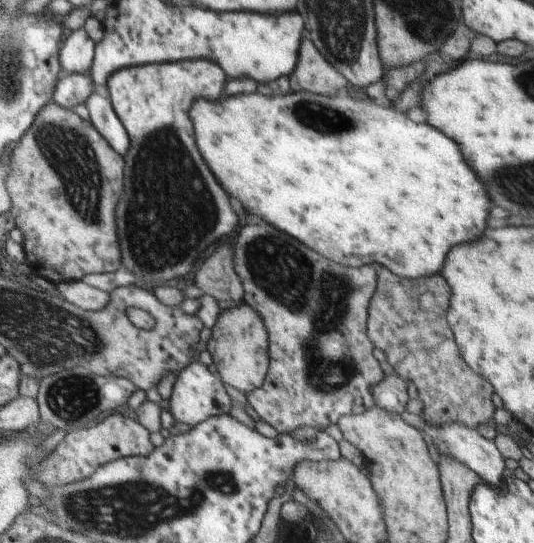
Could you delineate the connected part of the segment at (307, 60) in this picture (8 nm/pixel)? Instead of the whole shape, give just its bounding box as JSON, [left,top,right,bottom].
[288,39,345,94]

